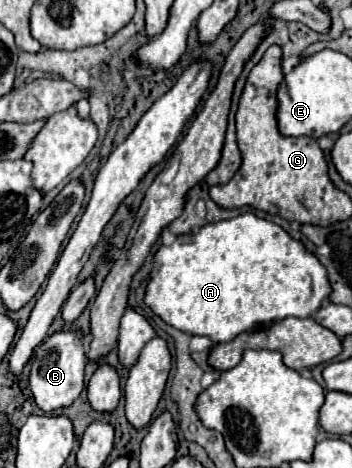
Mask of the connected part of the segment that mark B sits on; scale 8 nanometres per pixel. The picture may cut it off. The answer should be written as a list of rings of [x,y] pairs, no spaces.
[[[59,330],[51,336],[47,336],[33,352],[33,364],[31,364],[31,376],[29,376],[29,388],[33,392],[33,398],[37,406],[43,412],[51,412],[63,406],[71,406],[75,398],[83,390],[83,368],[85,368],[85,346],[77,330]]]

